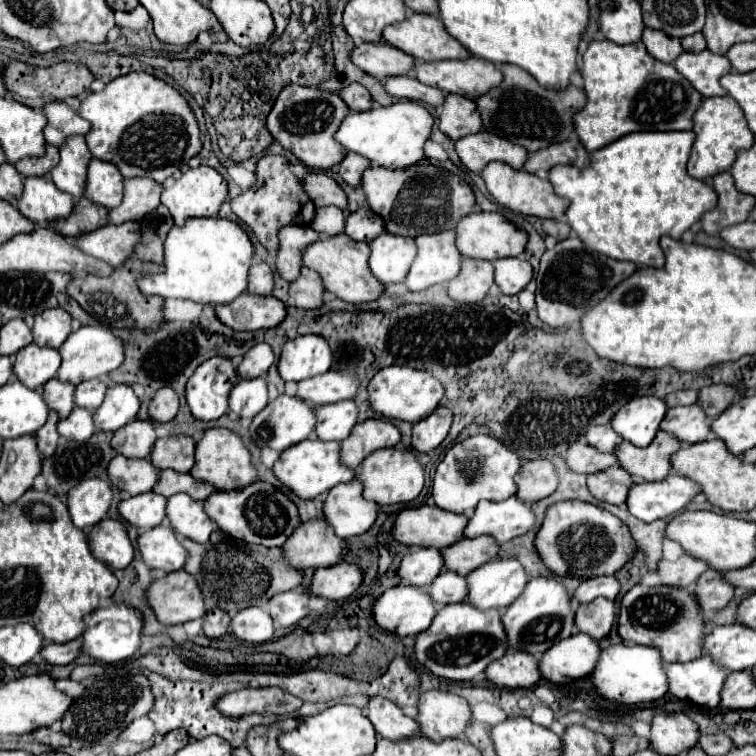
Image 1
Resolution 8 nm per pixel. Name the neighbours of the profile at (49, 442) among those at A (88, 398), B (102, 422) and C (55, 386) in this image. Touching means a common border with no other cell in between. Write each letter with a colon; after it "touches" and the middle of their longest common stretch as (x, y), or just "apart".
A: apart
B: apart
C: touches (56, 413)

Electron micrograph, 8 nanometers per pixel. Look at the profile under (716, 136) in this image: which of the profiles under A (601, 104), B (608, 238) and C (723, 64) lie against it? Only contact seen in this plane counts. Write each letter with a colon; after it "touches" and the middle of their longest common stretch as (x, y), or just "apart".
A: touches (694, 114)
B: touches (688, 160)
C: touches (714, 96)

